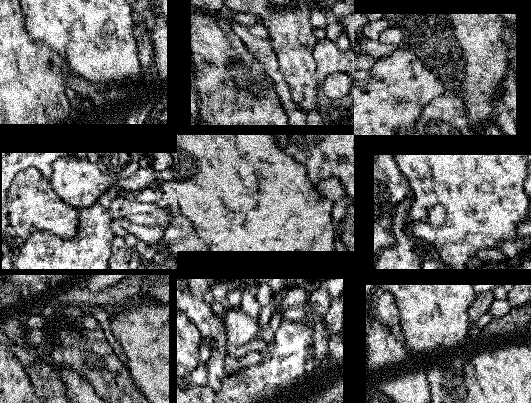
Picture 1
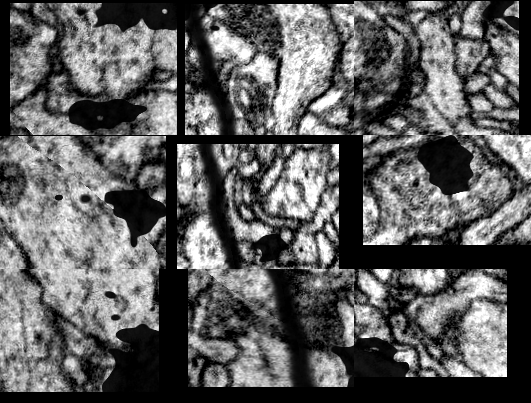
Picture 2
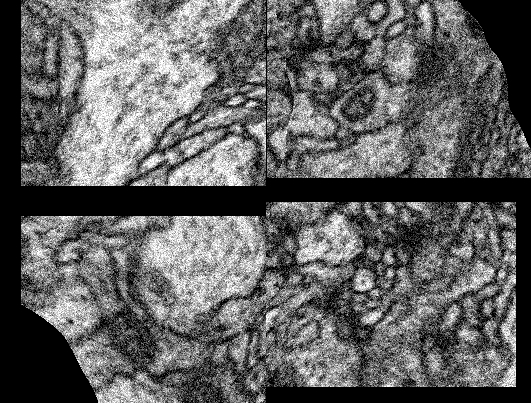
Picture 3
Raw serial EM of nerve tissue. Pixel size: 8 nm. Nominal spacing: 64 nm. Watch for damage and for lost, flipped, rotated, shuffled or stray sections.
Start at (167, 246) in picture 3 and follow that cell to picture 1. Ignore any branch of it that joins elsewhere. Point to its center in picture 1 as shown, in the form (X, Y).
(432, 290)

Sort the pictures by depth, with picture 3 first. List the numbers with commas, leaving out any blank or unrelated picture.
3, 2, 1

